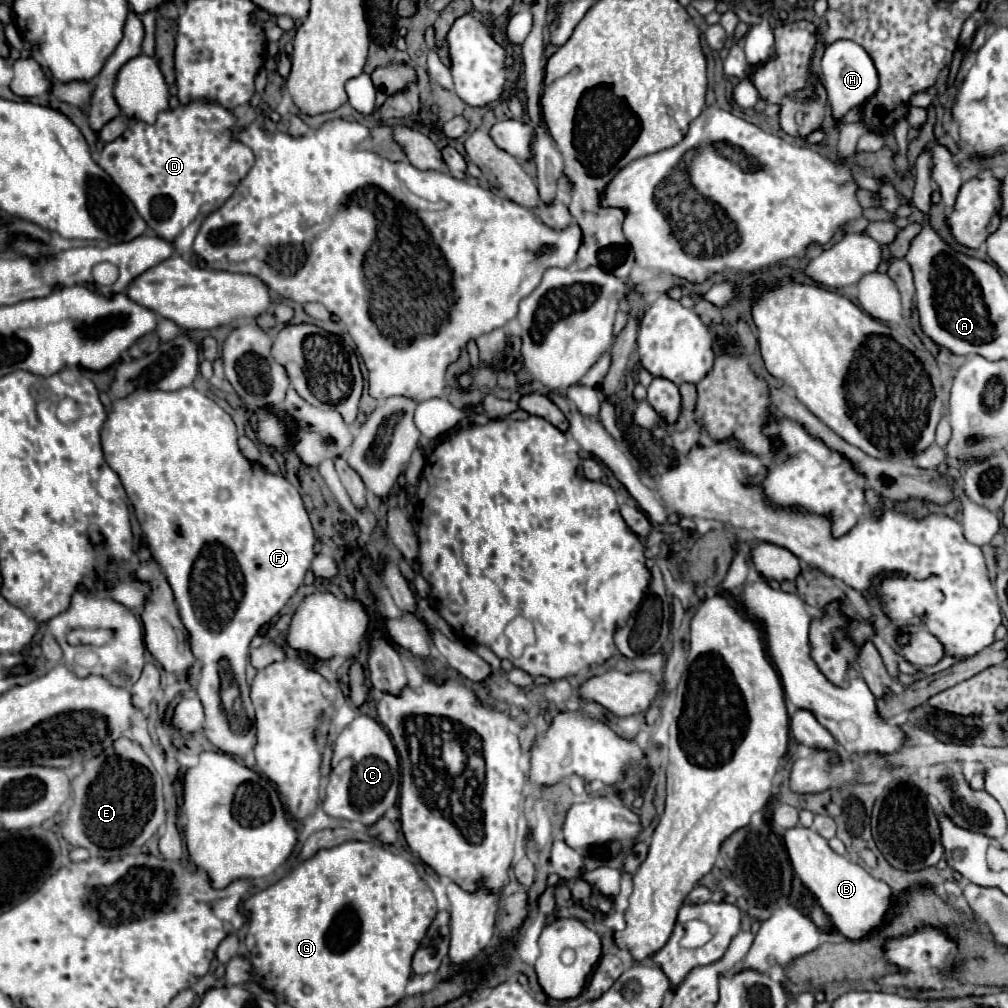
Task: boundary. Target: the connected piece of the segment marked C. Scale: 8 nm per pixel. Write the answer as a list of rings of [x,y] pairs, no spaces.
[[[357,716],[335,740],[333,770],[329,776],[327,798],[323,810],[329,816],[355,820],[365,826],[377,822],[399,794],[399,763],[397,752],[387,732],[371,716]]]

